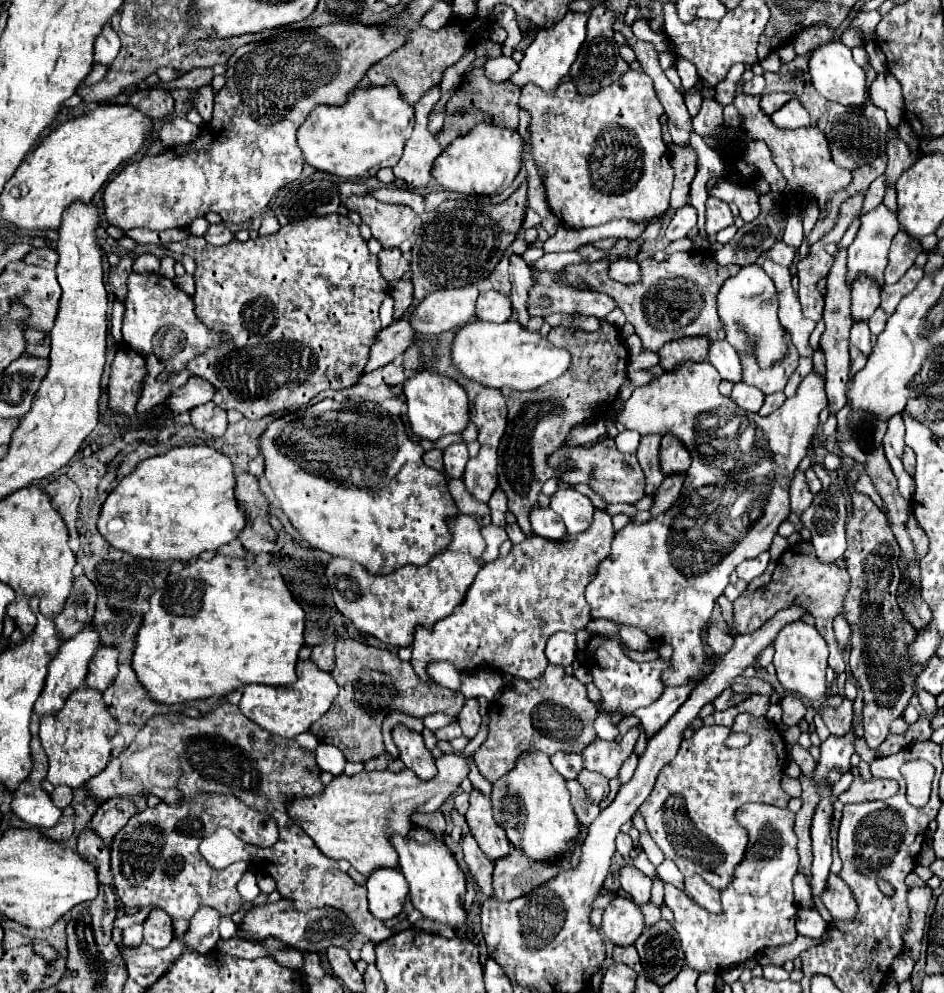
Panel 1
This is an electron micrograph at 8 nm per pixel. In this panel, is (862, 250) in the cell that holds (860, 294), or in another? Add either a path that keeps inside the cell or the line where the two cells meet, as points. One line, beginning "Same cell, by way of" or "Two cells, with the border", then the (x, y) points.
Two cells, with the border (851, 284), (860, 275), (867, 275), (875, 279), (876, 283), (879, 283), (879, 286), (882, 287)

